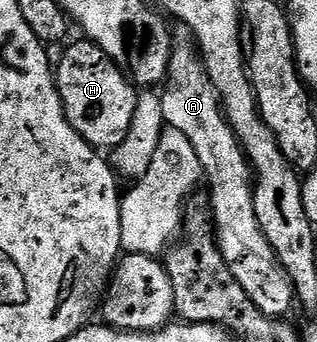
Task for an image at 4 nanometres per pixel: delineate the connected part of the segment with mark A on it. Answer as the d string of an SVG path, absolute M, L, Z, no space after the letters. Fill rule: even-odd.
M185 39L173 41L168 83L160 92L165 127L180 130L180 134L184 134L188 142L192 142L196 158L200 158L205 183L210 183L208 208L209 211L214 211L212 224L216 229L218 249L222 252L228 270L232 270L244 294L248 294L250 301L263 314L275 318L285 317L285 312L296 304L294 282L278 260L264 230L260 230L260 218L256 218L254 205L254 180L246 151L242 149L242 143L226 120L218 91L214 89L212 78L206 73L206 65L202 62L195 41Z

